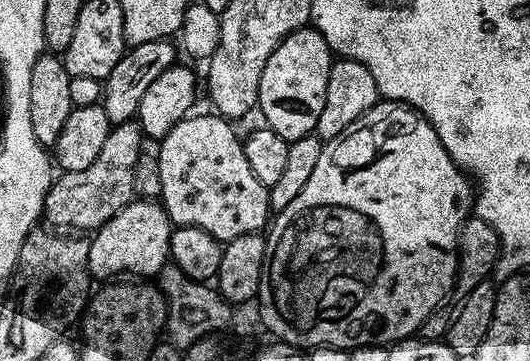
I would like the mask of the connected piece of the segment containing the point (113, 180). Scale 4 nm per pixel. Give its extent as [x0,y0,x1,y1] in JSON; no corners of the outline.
[43,122,146,233]

